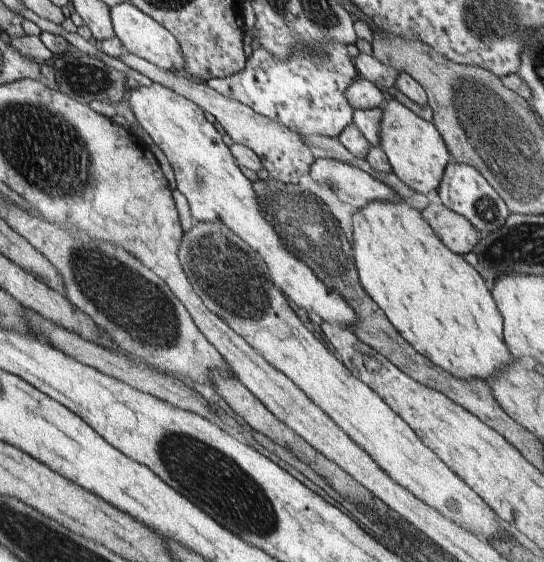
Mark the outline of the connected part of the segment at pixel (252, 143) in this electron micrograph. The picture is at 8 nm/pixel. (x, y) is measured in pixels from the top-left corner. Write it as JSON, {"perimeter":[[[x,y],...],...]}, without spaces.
{"perimeter":[[[127,51],[119,54],[117,58],[123,61],[127,67],[131,67],[131,69],[135,69],[135,71],[139,71],[139,73],[149,77],[152,83],[158,83],[163,87],[175,90],[175,93],[190,98],[203,111],[209,111],[223,126],[223,129],[233,139],[234,143],[247,145],[249,149],[252,149],[257,154],[264,169],[268,171],[268,175],[271,175],[273,180],[286,181],[288,184],[298,184],[299,179],[305,173],[310,173],[311,164],[317,158],[313,155],[311,149],[304,144],[304,137],[300,136],[299,132],[293,131],[286,125],[277,123],[253,111],[251,107],[237,100],[221,95],[207,84],[204,85],[193,81],[193,79],[187,79],[182,72],[164,70]]]}

